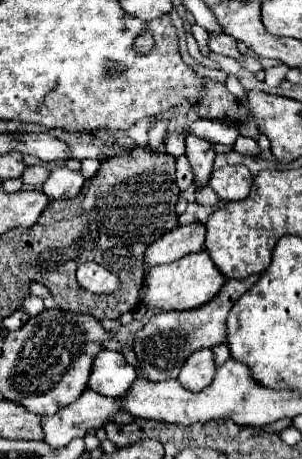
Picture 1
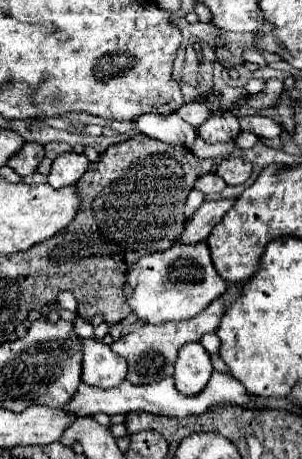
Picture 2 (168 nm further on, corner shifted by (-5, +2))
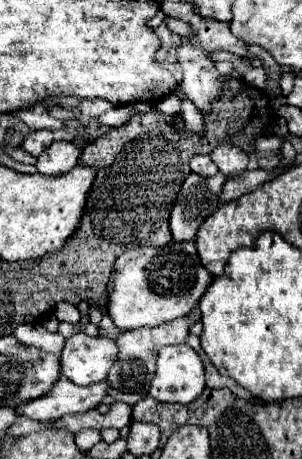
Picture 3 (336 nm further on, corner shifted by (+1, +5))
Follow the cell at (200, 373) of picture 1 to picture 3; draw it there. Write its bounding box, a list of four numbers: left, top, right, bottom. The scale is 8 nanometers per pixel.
[150,344,204,404]

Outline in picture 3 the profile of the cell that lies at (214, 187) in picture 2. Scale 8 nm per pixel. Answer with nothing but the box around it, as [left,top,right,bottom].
[190,156,218,176]

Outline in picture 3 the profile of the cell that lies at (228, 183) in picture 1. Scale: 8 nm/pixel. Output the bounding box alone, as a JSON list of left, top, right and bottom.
[210,144,248,178]

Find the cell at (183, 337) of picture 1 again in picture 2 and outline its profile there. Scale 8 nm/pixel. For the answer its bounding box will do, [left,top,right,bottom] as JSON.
[112,287,238,385]

